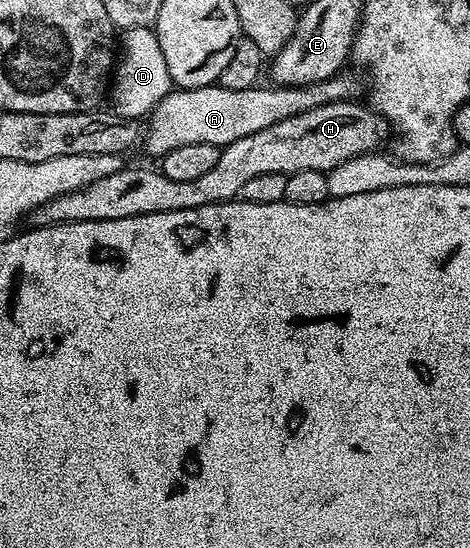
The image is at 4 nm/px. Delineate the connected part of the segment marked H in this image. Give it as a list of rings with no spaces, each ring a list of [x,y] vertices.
[[[355,100],[350,101],[335,101],[329,105],[323,105],[322,107],[314,107],[310,111],[306,111],[302,115],[294,115],[290,119],[282,119],[282,123],[274,123],[274,127],[266,127],[266,131],[254,131],[254,135],[246,135],[246,139],[234,139],[234,143],[223,146],[220,150],[220,158],[218,163],[214,163],[214,168],[211,171],[206,171],[206,175],[202,175],[199,179],[185,179],[182,183],[178,179],[170,179],[164,173],[152,169],[131,169],[131,167],[125,167],[114,171],[114,175],[106,175],[102,179],[94,179],[94,183],[90,183],[86,187],[82,187],[78,191],[70,191],[66,195],[58,195],[54,199],[50,199],[44,205],[38,206],[32,210],[30,214],[30,221],[33,226],[39,227],[41,225],[65,225],[67,221],[105,221],[106,219],[130,219],[134,215],[154,215],[155,213],[161,213],[162,211],[186,211],[190,207],[202,207],[203,205],[209,205],[210,203],[218,203],[219,201],[231,201],[239,198],[240,188],[242,183],[246,183],[246,179],[254,179],[254,175],[266,175],[267,173],[286,173],[290,174],[294,171],[322,171],[328,174],[334,167],[338,167],[338,163],[346,163],[346,159],[354,159],[358,155],[363,153],[370,153],[381,148],[380,145],[387,137],[390,137],[390,126],[379,113],[376,113],[367,104],[361,103],[361,105]]]

